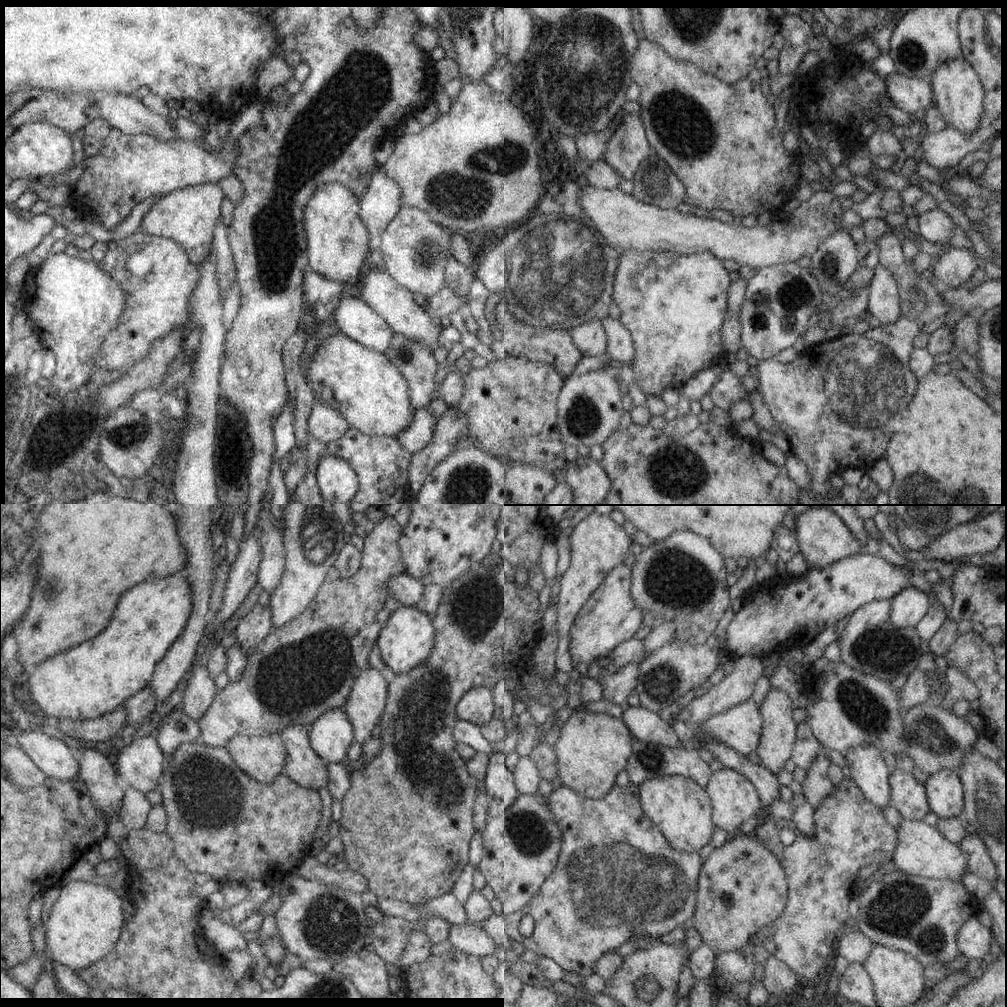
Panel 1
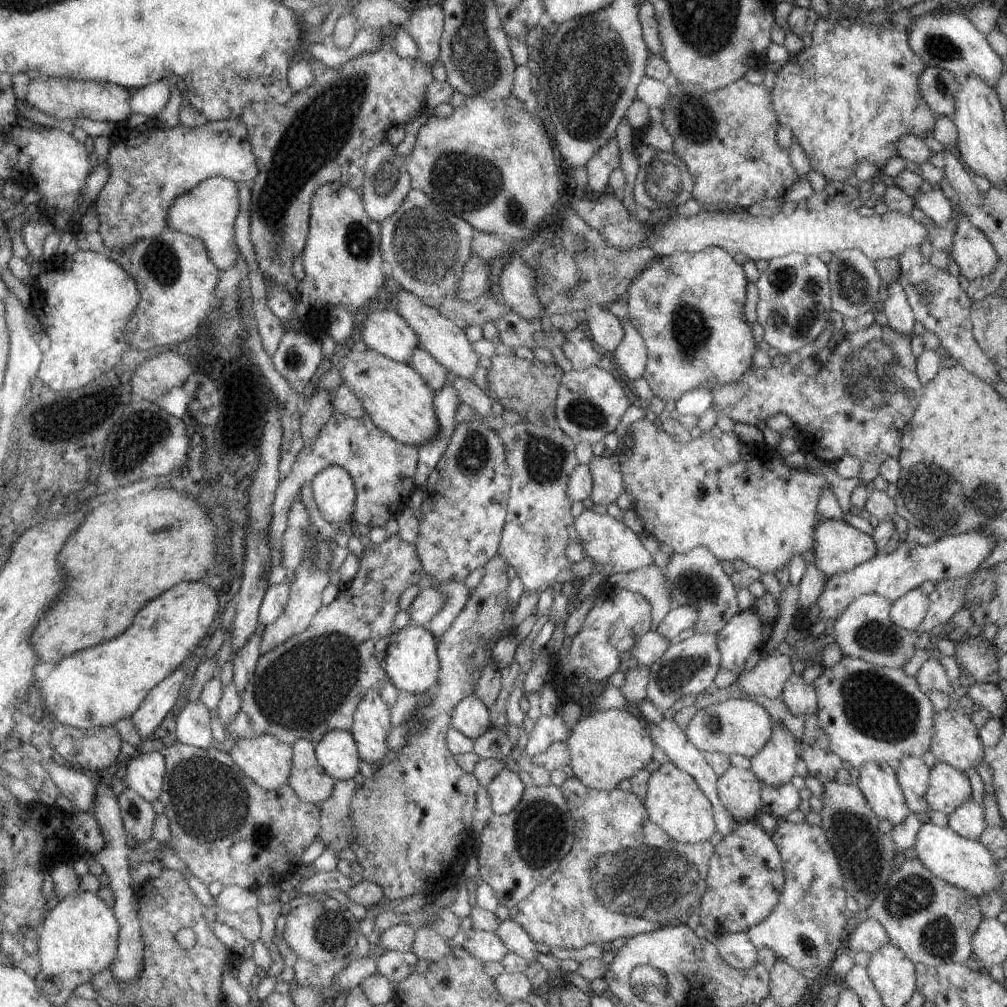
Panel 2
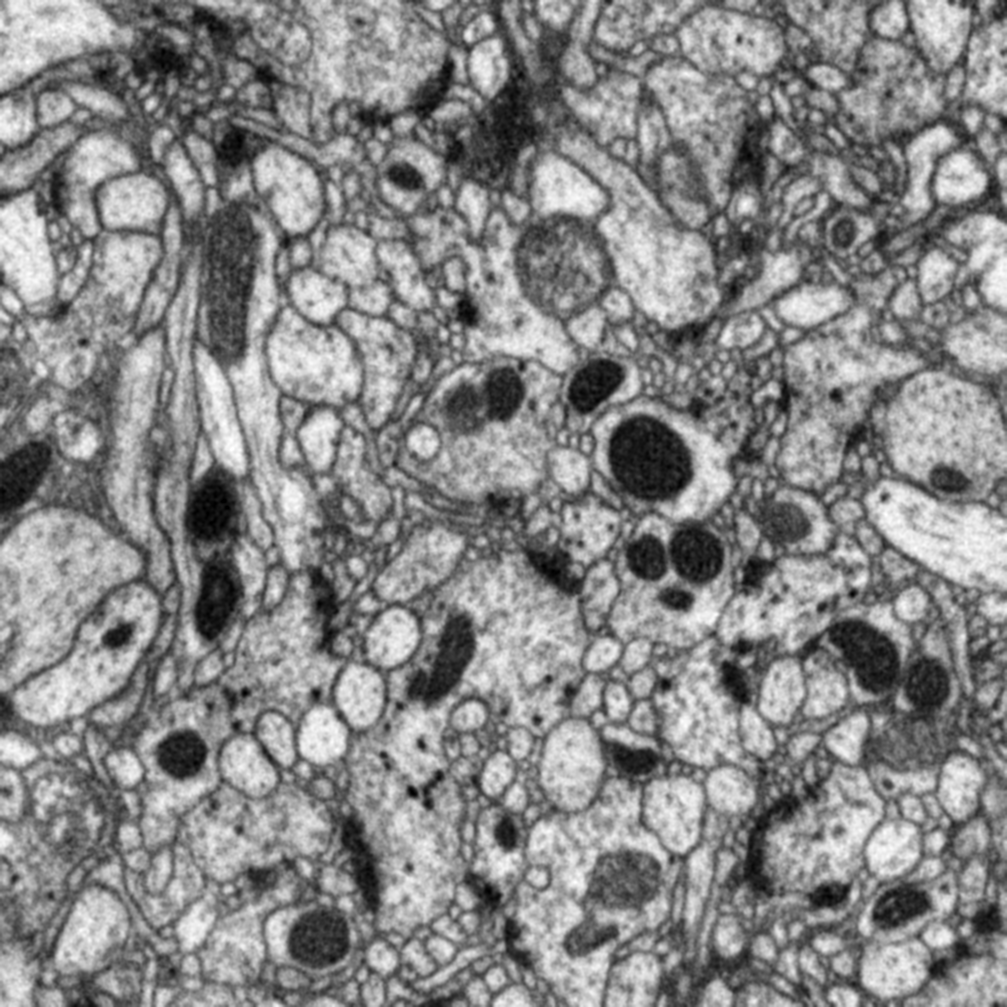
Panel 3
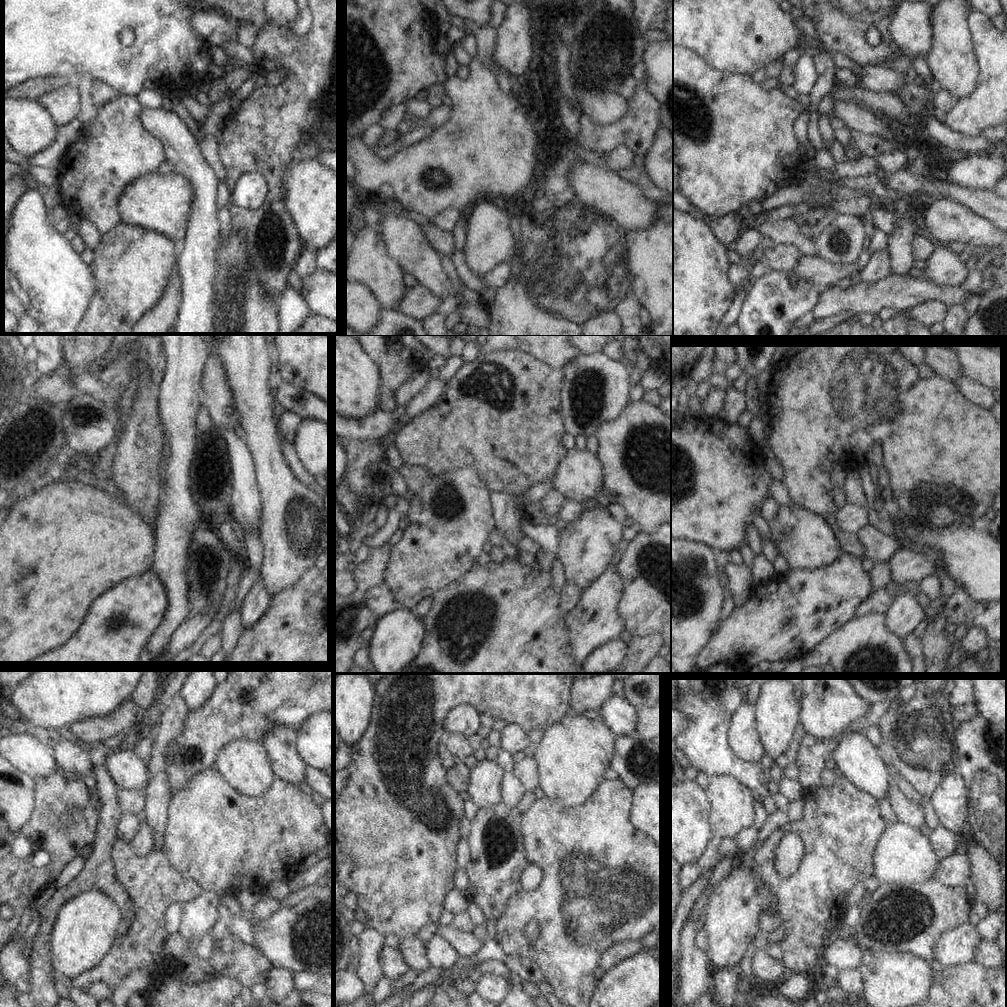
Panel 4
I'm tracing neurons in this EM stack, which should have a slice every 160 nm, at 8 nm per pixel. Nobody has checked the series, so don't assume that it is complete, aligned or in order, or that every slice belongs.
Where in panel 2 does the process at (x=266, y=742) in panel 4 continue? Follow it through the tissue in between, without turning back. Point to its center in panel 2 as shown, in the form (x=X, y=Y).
(x=312, y=784)

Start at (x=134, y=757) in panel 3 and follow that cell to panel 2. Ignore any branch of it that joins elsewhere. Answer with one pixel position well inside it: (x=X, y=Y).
(x=146, y=775)

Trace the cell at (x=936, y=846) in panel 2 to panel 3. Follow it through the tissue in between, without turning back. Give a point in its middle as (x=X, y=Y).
(x=896, y=846)

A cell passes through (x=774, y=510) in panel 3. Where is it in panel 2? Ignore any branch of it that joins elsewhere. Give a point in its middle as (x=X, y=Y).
(x=838, y=547)

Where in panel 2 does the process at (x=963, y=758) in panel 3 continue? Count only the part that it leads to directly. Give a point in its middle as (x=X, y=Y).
(x=948, y=788)

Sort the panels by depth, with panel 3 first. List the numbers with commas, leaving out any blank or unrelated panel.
3, 4, 1, 2

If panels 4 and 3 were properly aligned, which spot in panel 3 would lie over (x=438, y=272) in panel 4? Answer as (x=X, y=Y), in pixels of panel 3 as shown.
(x=427, y=274)

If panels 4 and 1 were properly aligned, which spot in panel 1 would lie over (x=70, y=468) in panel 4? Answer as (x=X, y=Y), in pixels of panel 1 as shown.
(x=84, y=485)

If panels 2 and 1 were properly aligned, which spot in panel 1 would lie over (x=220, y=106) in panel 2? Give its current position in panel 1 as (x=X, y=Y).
(x=224, y=112)

